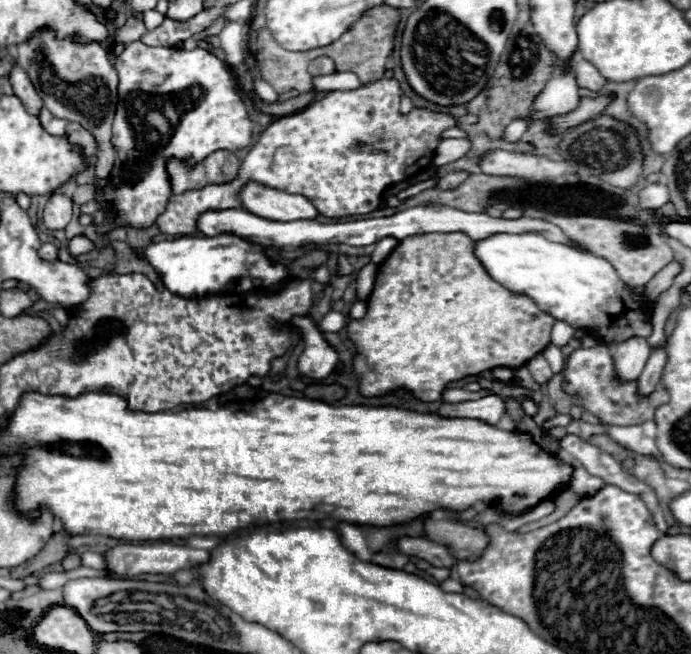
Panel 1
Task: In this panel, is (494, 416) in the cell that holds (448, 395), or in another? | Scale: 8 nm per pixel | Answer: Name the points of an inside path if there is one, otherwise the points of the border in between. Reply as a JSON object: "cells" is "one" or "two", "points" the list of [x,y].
{"cells":"two","points":[[442,403],[459,403],[462,401],[478,400],[479,398],[482,398],[483,396],[492,393]]}

